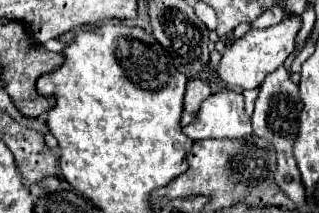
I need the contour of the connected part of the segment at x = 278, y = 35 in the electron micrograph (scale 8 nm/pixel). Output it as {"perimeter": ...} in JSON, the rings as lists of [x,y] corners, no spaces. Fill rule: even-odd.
{"perimeter":[[[298,16],[286,18],[276,26],[264,28],[264,30],[248,30],[242,38],[234,38],[230,46],[222,52],[220,64],[218,64],[218,76],[230,86],[230,88],[242,88],[252,90],[258,88],[268,72],[274,72],[278,66],[284,64],[284,60],[294,50],[294,40],[298,30],[302,28],[302,20]]]}

